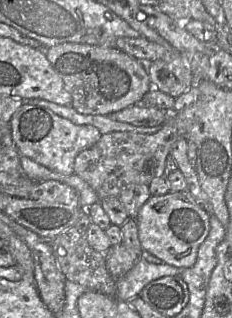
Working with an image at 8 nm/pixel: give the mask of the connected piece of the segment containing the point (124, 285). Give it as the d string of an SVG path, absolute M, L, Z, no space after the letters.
M139 258L133 268L116 280L115 298L129 302L138 297L141 290L150 282L166 276L179 276L180 269L168 264L153 264Z

